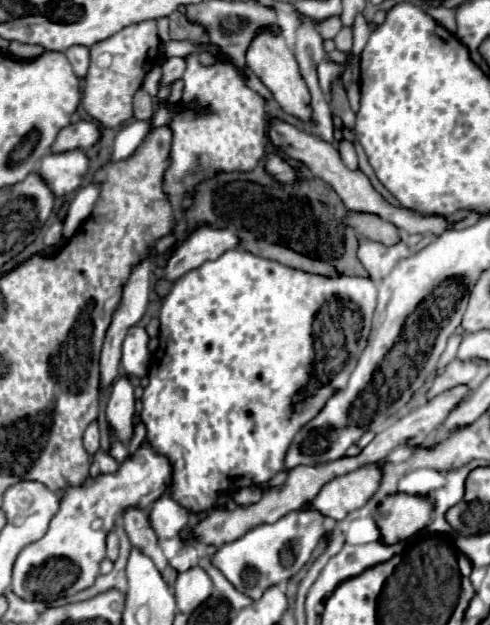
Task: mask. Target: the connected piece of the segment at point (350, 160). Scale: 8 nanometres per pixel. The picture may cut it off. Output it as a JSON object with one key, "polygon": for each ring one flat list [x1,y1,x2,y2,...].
{"polygon":[[348,140,340,142,340,156,342,156,342,160,344,160,344,164,348,168,358,168,358,156,354,152,352,142,348,142]]}

